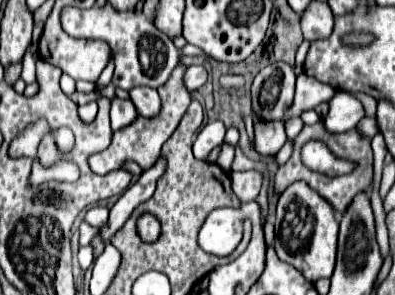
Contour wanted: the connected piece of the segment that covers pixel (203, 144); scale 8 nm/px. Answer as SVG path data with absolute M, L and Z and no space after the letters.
M208 121L200 129L200 133L194 141L194 157L206 161L210 151L224 141L224 135L226 135L226 127L224 127L222 121Z

